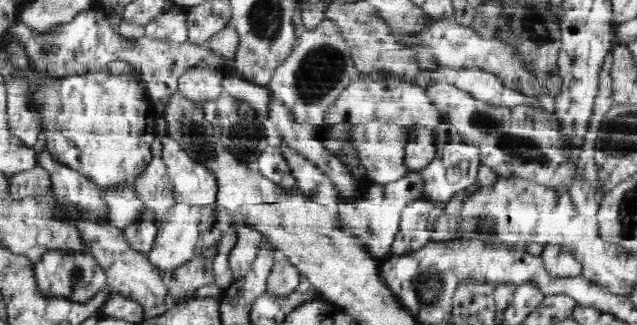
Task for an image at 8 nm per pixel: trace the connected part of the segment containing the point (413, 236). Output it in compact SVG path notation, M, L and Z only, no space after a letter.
M424 199L413 201L413 204L404 210L400 222L401 231L395 237L391 255L408 254L429 243L431 231L435 228L436 216L444 210L444 207L433 208L433 205Z

